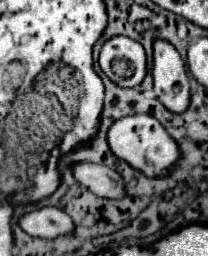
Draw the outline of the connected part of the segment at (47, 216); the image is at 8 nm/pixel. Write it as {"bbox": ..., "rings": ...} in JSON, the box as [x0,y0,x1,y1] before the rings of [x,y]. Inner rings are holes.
{"bbox":[19,208,75,238],"rings":[[[41,208],[31,214],[25,214],[19,220],[19,226],[37,238],[57,238],[67,236],[75,230],[73,220],[59,208]]]}

